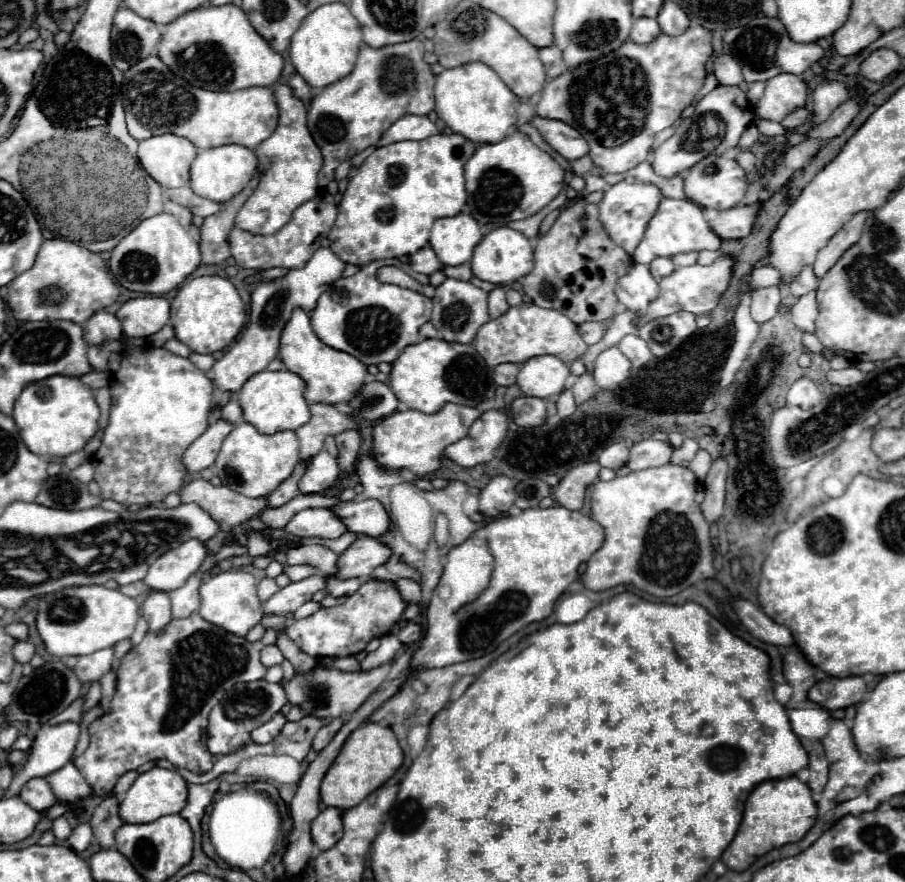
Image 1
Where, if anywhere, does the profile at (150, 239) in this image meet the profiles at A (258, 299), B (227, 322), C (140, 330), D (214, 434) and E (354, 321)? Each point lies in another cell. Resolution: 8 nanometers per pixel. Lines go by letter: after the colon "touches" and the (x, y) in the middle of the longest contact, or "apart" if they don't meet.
A: apart
B: touches (182, 283)
C: touches (150, 295)
D: apart
E: apart

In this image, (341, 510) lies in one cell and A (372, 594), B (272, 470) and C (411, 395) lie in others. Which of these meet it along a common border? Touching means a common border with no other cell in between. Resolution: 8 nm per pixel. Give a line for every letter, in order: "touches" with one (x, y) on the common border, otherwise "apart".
A: apart
B: apart
C: apart

